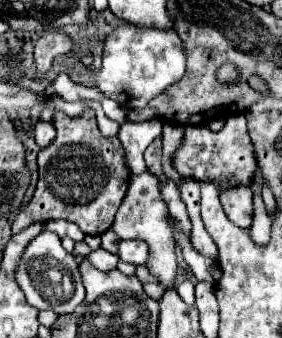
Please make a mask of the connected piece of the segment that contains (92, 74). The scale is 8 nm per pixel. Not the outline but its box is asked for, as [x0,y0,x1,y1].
[70,22,186,110]

